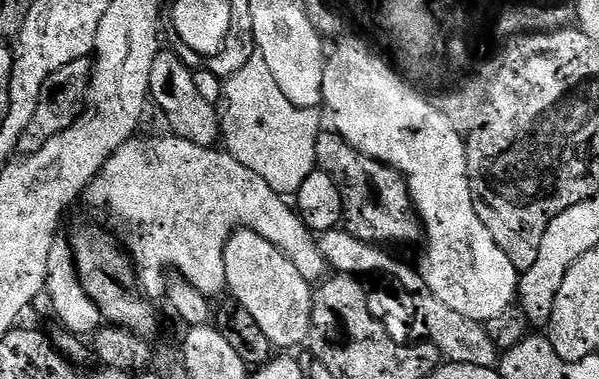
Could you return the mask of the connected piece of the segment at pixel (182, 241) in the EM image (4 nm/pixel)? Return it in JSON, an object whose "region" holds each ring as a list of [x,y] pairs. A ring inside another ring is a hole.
{"region":[[[136,135],[130,137],[121,147],[117,147],[115,154],[109,158],[101,167],[99,174],[92,179],[87,185],[85,194],[85,202],[91,209],[104,209],[105,212],[111,213],[111,217],[127,232],[127,237],[131,240],[130,252],[133,254],[133,261],[139,264],[139,281],[145,288],[151,289],[159,281],[159,276],[163,273],[163,265],[179,265],[178,272],[182,276],[191,279],[199,279],[204,273],[205,276],[211,277],[211,285],[215,289],[222,290],[226,286],[225,279],[225,243],[231,237],[231,234],[237,229],[251,229],[257,235],[261,235],[265,239],[269,239],[269,243],[273,243],[278,249],[287,256],[293,263],[293,267],[297,267],[297,271],[301,271],[301,275],[309,282],[319,283],[328,276],[329,266],[327,260],[321,255],[318,242],[313,236],[307,224],[299,218],[298,212],[290,204],[287,205],[284,198],[277,191],[273,191],[273,187],[269,187],[269,183],[265,183],[265,179],[261,179],[261,175],[257,175],[253,171],[249,171],[249,167],[245,167],[245,163],[237,163],[237,159],[233,154],[227,152],[223,147],[201,147],[197,143],[189,143],[189,139],[181,139],[174,135],[166,135],[167,137],[143,137],[144,135]]]}

